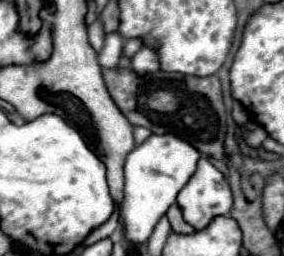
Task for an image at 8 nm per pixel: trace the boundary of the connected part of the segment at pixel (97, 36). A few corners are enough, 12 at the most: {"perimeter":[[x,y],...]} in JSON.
{"perimeter":[[99,17],[89,25],[89,41],[101,51],[105,29]]}

